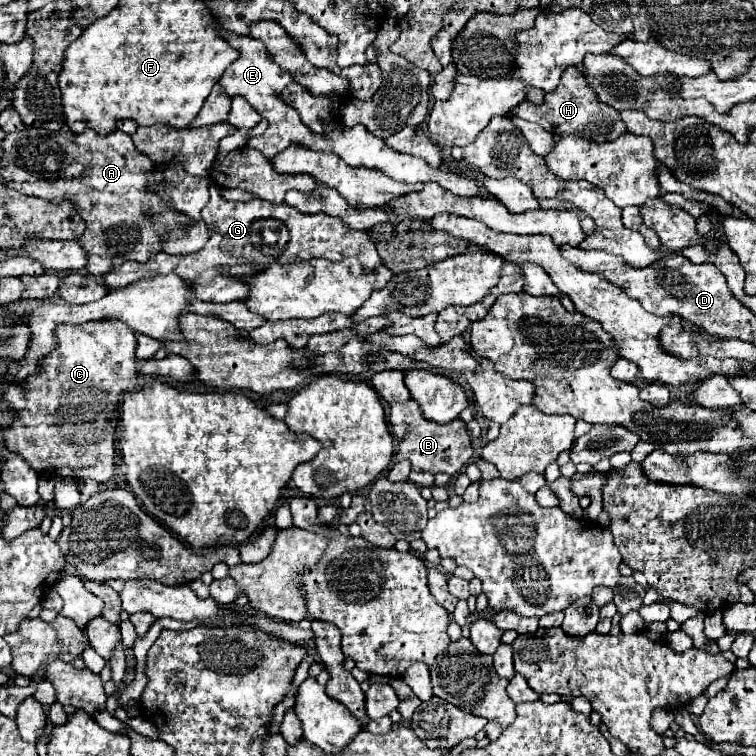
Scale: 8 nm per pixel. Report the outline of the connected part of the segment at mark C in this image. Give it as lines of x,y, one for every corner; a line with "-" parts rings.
88,322
86,326
58,326
58,340
60,346
54,354
50,354
44,362
44,368
40,374
34,374
28,378
24,390
20,390
18,386
10,386
6,392
6,400
18,410
18,420
4,430
4,440
6,440
6,448
10,452
16,452
18,456
22,456
28,466
32,470
36,470
38,474
50,474
50,476
62,476
62,478
74,478
74,480
84,480
84,478
92,478
98,484
108,484
110,478
114,476
114,464
116,464
116,446
114,446
114,434
116,434
116,426
118,426
118,416
120,416
120,400
124,392
132,392
138,386
138,364
136,364
136,336
128,326
122,326
122,322

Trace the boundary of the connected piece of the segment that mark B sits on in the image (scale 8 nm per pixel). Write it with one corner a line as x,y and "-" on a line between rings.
408,400
402,404
392,404
390,432
394,434
394,440
398,444
396,458
398,460
410,460
412,470
416,470
416,472
428,470
432,474
446,472
446,474
454,476
468,466
468,462
474,454
472,444
470,444
470,436
466,432
466,424
460,418
456,418
444,426
430,422
422,416
422,412
414,400

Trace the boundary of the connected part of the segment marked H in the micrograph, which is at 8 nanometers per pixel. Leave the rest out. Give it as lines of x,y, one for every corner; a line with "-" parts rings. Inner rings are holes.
574,66
566,68
566,74
562,74
562,78
560,78
558,90
546,94
542,104
532,104
530,100
524,100
510,114
524,118
528,122
536,122
554,136
574,134
574,136
584,138
584,140
594,142
594,144
612,142
612,140
616,140
616,138
620,138
622,134
628,132
626,124
620,118
620,112
602,104
598,100
596,92
588,86
586,78
582,78
582,74
578,74
578,68
574,68

